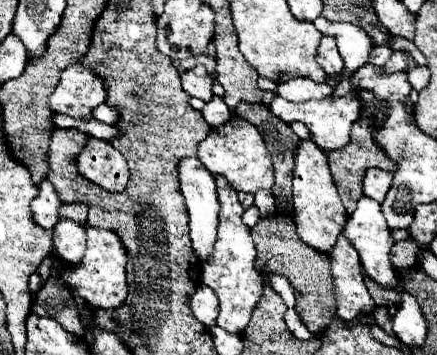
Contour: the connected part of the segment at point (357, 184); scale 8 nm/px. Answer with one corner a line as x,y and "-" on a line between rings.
364,91
364,93
362,93
362,101
366,103
366,113
364,113
364,117
362,117
360,121
354,123
350,143
348,143
344,149
338,149
338,151
334,151
334,153
328,153
328,165
330,165
330,171
332,171
332,179
334,179
336,187
338,187
338,193
340,193
340,197
342,197
342,203
344,203
344,207
346,207
348,213
354,213
354,207
356,207
358,199
362,197
362,177
364,177
364,173
366,173
368,169
380,168
392,174
396,170
395,163
392,163
392,161
384,155
384,151
380,151
380,147
372,141
374,131
372,131
372,127
370,127
370,115
374,115
374,109
380,109
380,107
376,105
376,99
372,97
370,91

